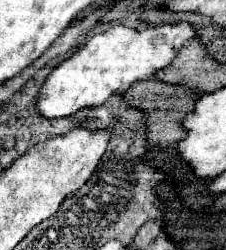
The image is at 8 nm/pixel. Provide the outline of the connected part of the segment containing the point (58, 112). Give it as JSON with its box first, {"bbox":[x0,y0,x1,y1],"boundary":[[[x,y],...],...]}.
{"bbox":[37,23,195,119],"boundary":[[[163,23],[143,29],[115,25],[109,31],[87,39],[87,43],[77,53],[55,67],[41,87],[37,107],[43,117],[53,119],[69,117],[85,107],[103,105],[111,95],[131,87],[131,83],[149,79],[163,67],[171,65],[171,59],[175,59],[175,55],[183,49],[183,43],[193,37],[195,27],[191,27],[191,23]]]}

